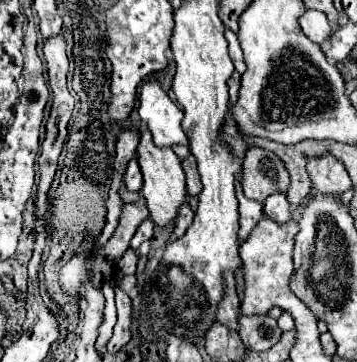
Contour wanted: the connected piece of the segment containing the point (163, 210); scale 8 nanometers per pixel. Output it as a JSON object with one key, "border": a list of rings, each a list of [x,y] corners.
{"border":[[[147,128],[141,130],[141,142],[137,148],[137,160],[143,172],[143,188],[141,194],[147,200],[147,208],[149,208],[149,218],[165,228],[167,224],[175,224],[177,220],[177,212],[179,208],[185,204],[187,198],[187,188],[185,188],[185,172],[181,168],[181,160],[175,156],[173,150],[161,150],[153,144],[153,138],[149,134]]]}

